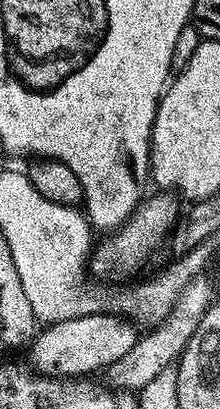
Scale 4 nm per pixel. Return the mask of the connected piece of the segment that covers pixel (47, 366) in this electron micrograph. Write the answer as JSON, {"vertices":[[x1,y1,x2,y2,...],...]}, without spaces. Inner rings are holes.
{"vertices":[[107,312,49,324,35,334,34,367,37,372,47,373,51,377,87,378,96,375,99,369,107,370,134,347,138,332,132,325,135,324,131,320]]}

